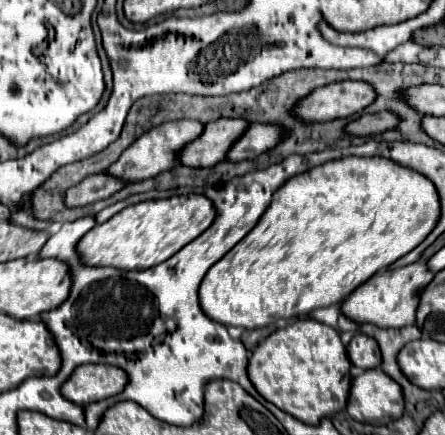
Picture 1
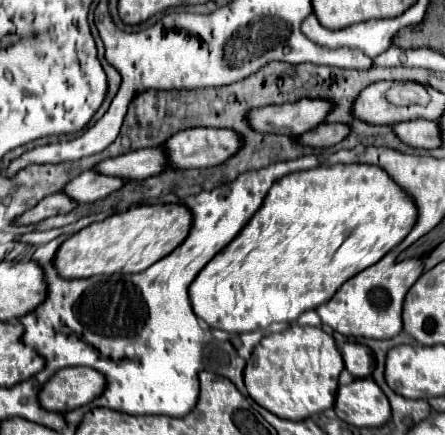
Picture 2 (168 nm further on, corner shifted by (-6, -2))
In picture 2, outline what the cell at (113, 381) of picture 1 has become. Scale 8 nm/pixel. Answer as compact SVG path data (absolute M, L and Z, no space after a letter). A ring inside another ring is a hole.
M63 368L39 390L39 406L49 412L65 414L73 408L89 404L105 388L105 378L91 368Z

